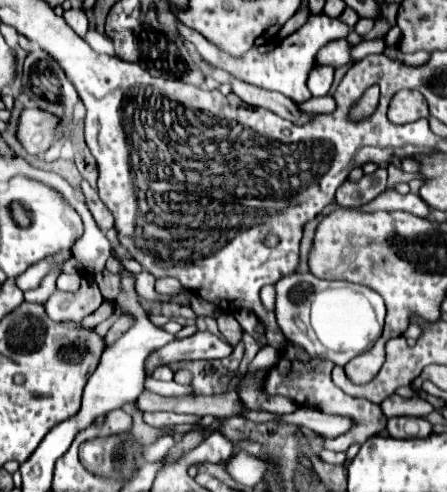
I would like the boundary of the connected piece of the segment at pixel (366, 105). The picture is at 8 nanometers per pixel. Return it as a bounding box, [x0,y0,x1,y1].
[352,88,378,118]

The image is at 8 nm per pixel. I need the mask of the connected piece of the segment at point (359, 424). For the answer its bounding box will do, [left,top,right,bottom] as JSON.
[264,340,386,452]

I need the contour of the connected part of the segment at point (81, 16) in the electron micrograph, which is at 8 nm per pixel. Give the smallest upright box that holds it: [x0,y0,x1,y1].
[63,8,88,36]

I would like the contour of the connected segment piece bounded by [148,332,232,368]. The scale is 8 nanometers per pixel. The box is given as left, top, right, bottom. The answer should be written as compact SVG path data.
M196 332L190 338L174 340L174 342L162 346L160 350L156 350L156 354L152 354L148 360L148 366L154 368L160 362L170 364L170 362L178 362L178 360L226 358L230 352L232 352L232 346L224 340L220 340L218 336L214 336L210 332Z

